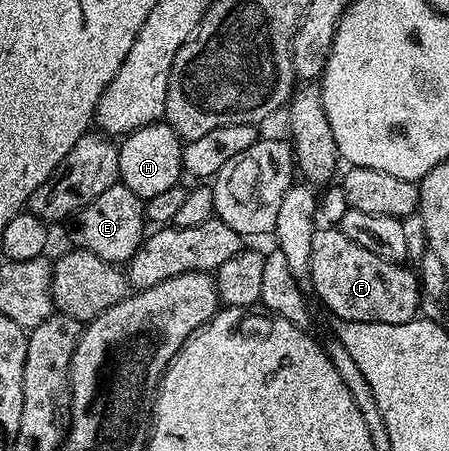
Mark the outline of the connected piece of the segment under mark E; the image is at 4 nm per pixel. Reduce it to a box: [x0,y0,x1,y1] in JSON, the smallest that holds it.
[72,184,146,264]

